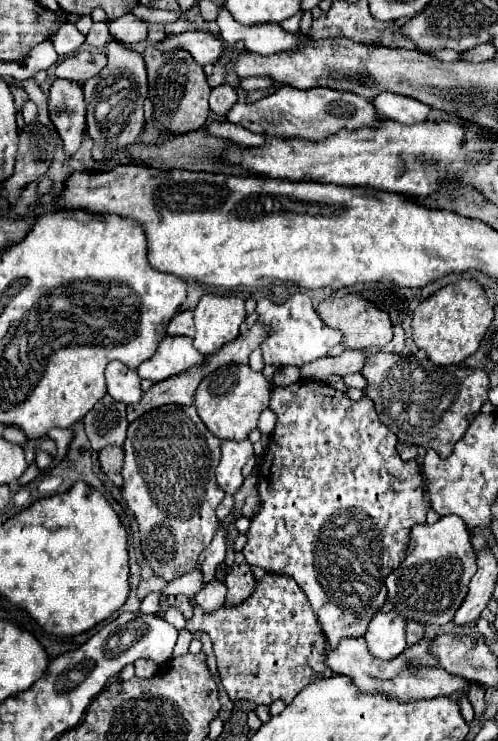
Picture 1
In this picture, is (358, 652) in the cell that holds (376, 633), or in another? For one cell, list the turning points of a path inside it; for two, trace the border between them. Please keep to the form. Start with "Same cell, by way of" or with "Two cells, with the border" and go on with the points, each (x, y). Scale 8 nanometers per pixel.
Two cells, with the border (364, 637), (372, 655), (376, 659), (384, 661), (395, 659), (408, 647)

